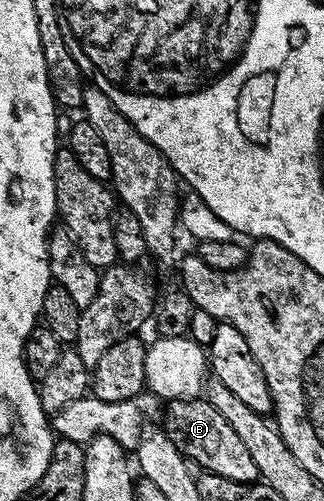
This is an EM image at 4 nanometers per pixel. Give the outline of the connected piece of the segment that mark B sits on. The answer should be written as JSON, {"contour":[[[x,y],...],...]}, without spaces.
{"contour":[[[195,398],[169,401],[168,408],[170,413],[166,416],[164,431],[173,444],[182,451],[187,461],[195,465],[198,463],[199,469],[215,472],[217,476],[241,484],[252,484],[259,479],[256,462],[252,462],[252,454],[248,454],[244,442],[240,442],[236,430],[228,426],[226,419],[216,411],[216,406],[209,404],[205,398]]]}

